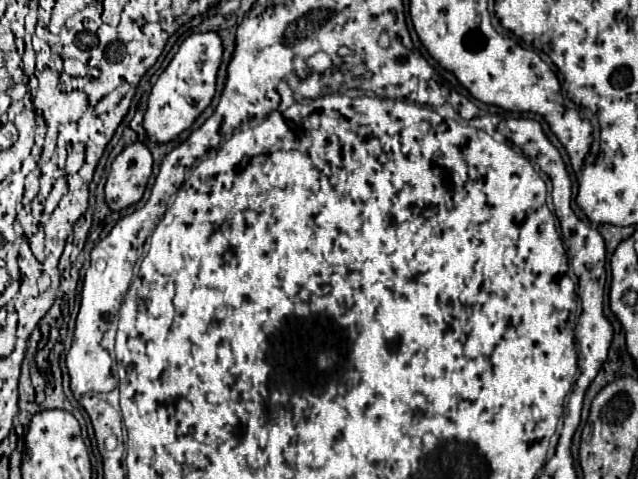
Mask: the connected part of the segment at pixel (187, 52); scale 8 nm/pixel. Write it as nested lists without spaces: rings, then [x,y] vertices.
[[[197,33],[187,37],[167,69],[159,75],[157,83],[151,89],[147,111],[143,117],[143,127],[153,143],[169,143],[177,139],[185,129],[189,129],[203,109],[211,103],[215,95],[217,69],[221,65],[223,45],[217,33]]]

